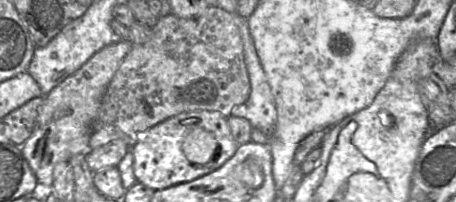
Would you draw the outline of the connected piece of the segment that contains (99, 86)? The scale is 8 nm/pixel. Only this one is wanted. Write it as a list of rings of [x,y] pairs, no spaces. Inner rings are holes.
[[[119,41],[104,47],[43,97],[33,131],[20,146],[39,184],[51,186],[53,171],[58,163],[92,151],[89,141],[101,100],[131,47],[131,41]]]

